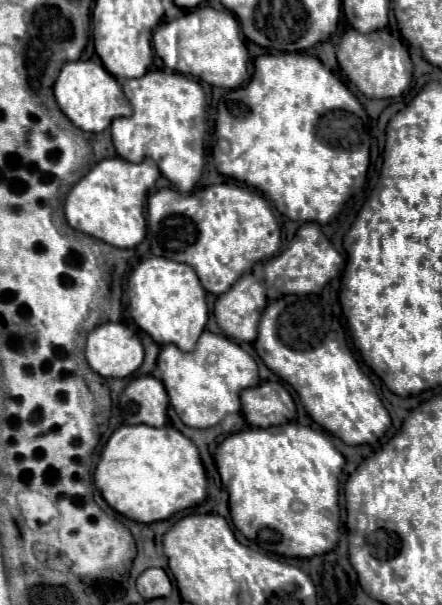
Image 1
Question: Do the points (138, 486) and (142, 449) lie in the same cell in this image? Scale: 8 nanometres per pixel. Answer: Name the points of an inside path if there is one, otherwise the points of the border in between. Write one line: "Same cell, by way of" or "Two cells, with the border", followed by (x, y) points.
Same cell, by way of (141, 472)

